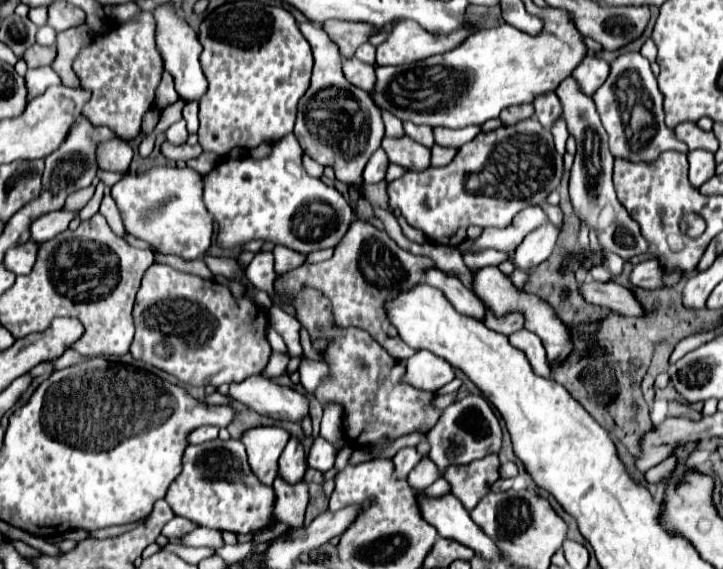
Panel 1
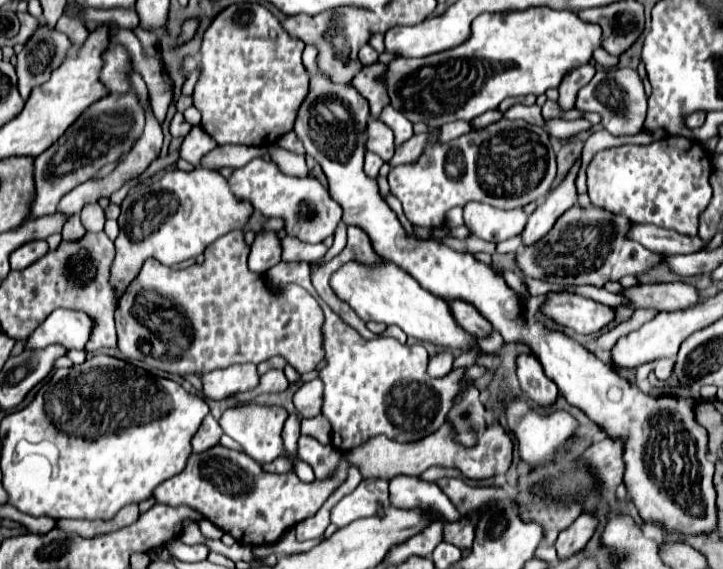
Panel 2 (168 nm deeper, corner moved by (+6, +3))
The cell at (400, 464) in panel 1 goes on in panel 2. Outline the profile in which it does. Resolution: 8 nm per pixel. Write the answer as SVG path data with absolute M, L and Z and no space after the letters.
M365 479L359 483L359 487L343 497L335 509L331 511L331 523L341 527L347 527L355 519L371 517L379 509L389 505L389 491L385 479Z

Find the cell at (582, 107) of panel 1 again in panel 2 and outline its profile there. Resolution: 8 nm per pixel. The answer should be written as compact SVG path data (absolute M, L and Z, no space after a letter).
M635 225L629 233L631 239L641 243L643 247L663 253L663 255L687 255L705 249L707 243L699 239L699 235L681 235L673 229L657 227L657 225Z

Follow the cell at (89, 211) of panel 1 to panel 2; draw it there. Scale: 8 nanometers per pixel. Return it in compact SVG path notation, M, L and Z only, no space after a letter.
M73 215L73 217L65 223L61 237L63 237L63 241L79 241L83 235L85 235L85 229L83 229L79 217Z

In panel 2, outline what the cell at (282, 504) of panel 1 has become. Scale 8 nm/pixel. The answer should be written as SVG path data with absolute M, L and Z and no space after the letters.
M275 459L267 465L263 465L265 471L271 471L271 473L289 473L291 471L291 463L287 459Z

